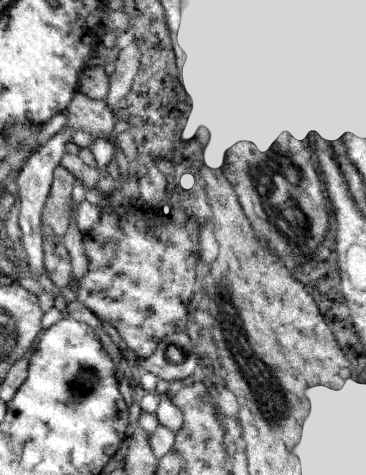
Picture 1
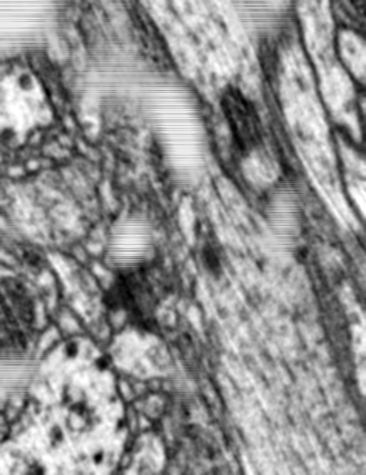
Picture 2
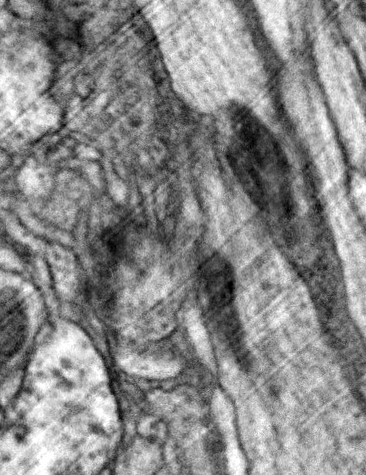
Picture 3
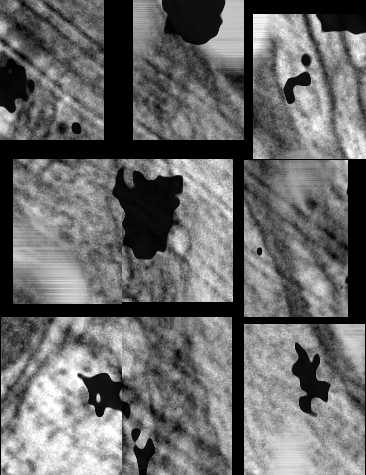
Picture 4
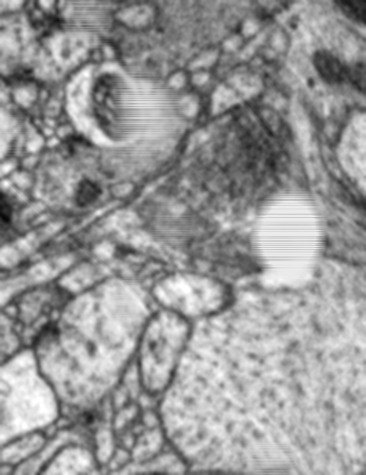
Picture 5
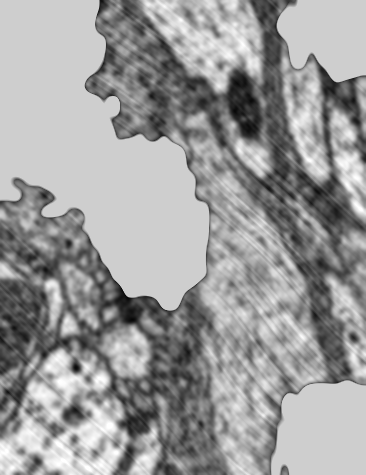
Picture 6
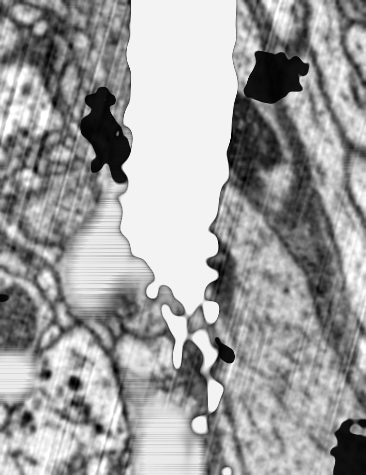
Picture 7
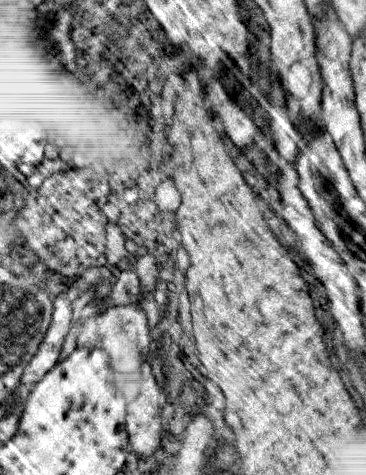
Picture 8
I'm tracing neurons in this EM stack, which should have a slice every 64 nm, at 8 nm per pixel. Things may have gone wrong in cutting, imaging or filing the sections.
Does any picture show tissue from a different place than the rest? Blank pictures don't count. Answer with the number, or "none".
5

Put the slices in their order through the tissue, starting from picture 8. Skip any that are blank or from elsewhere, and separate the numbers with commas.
8, 4, 6, 2, 7, 3, 1

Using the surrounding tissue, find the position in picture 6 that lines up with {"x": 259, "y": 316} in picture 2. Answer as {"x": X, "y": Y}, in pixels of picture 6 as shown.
{"x": 263, "y": 317}

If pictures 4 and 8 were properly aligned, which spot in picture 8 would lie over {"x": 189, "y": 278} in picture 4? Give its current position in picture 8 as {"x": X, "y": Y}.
{"x": 191, "y": 290}

